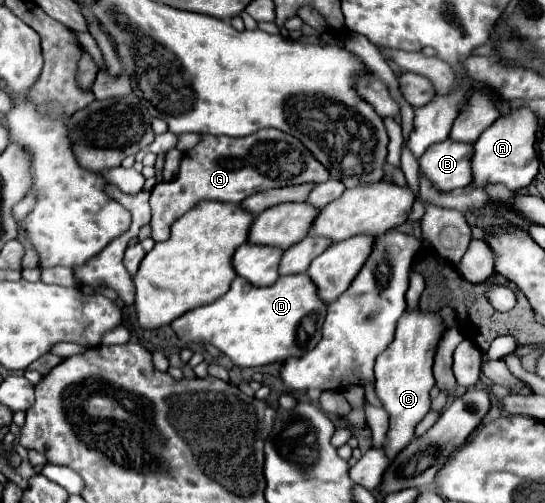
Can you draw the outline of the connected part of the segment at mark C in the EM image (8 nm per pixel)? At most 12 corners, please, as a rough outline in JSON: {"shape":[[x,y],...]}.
{"shape":[[404,312],[376,360],[390,460],[430,410],[438,312]]}

